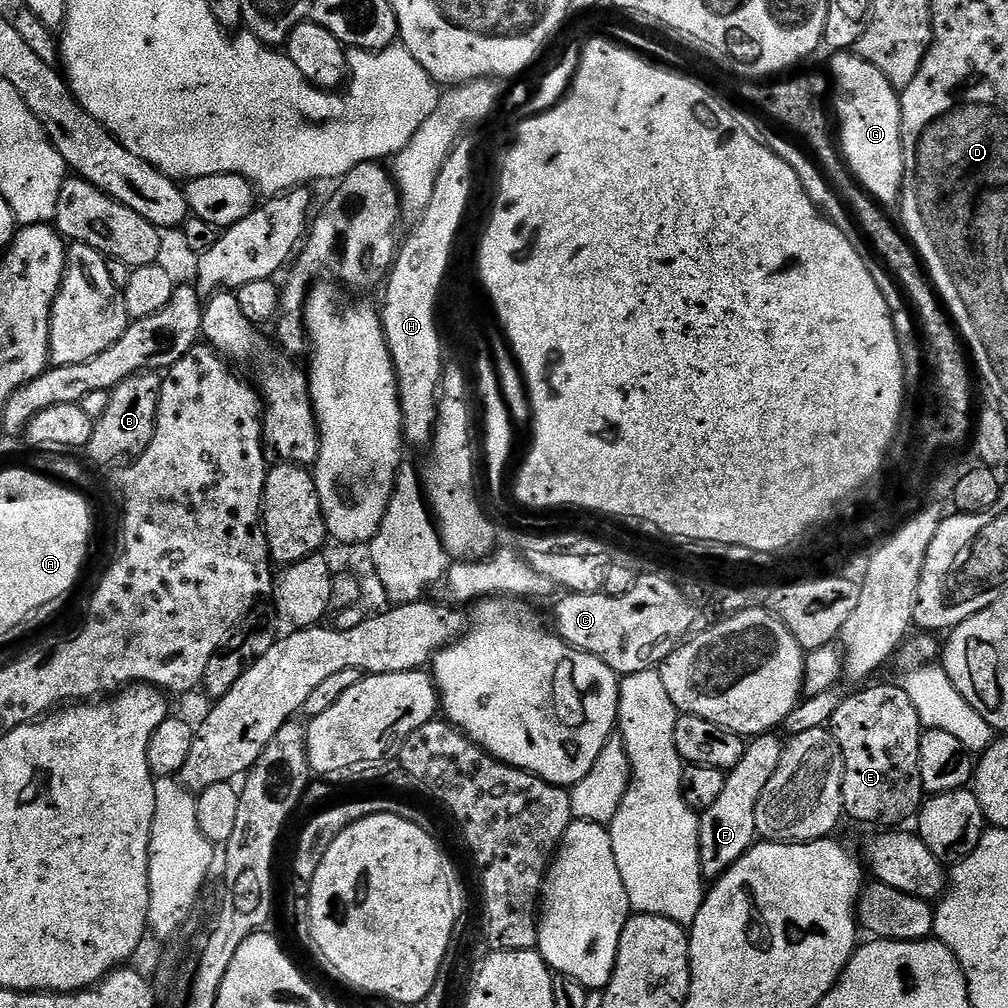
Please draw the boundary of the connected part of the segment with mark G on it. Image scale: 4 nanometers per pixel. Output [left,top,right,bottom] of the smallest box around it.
[834,50,904,205]

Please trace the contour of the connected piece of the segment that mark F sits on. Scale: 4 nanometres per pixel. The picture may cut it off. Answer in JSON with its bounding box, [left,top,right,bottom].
[700,734,785,878]

